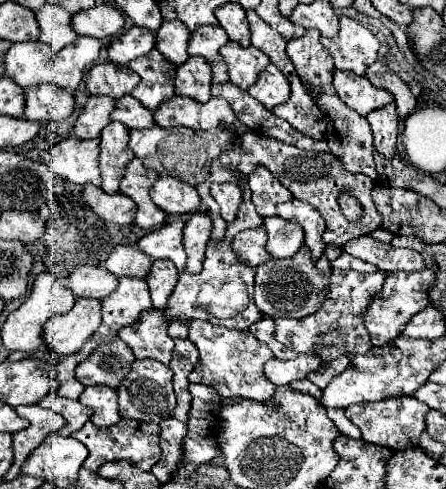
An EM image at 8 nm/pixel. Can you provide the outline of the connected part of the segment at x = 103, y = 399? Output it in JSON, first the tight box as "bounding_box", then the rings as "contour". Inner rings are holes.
{"bounding_box":[79,385,119,427],"contour":[[[93,385],[85,387],[79,397],[79,403],[93,409],[91,423],[95,427],[111,427],[119,423],[119,409],[117,409],[117,391],[107,385]]]}

